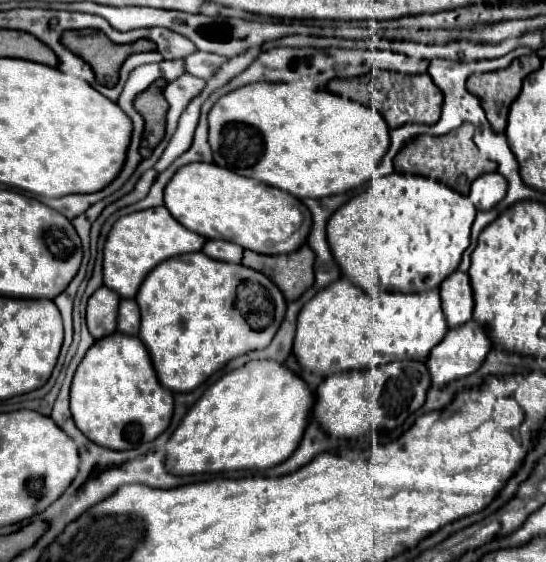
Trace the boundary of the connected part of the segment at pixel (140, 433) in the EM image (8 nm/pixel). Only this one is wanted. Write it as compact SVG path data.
M115 333L95 341L79 363L71 383L71 415L77 429L97 445L127 451L153 441L169 427L173 415L173 393L159 385L145 345L137 337L123 337L121 333Z

